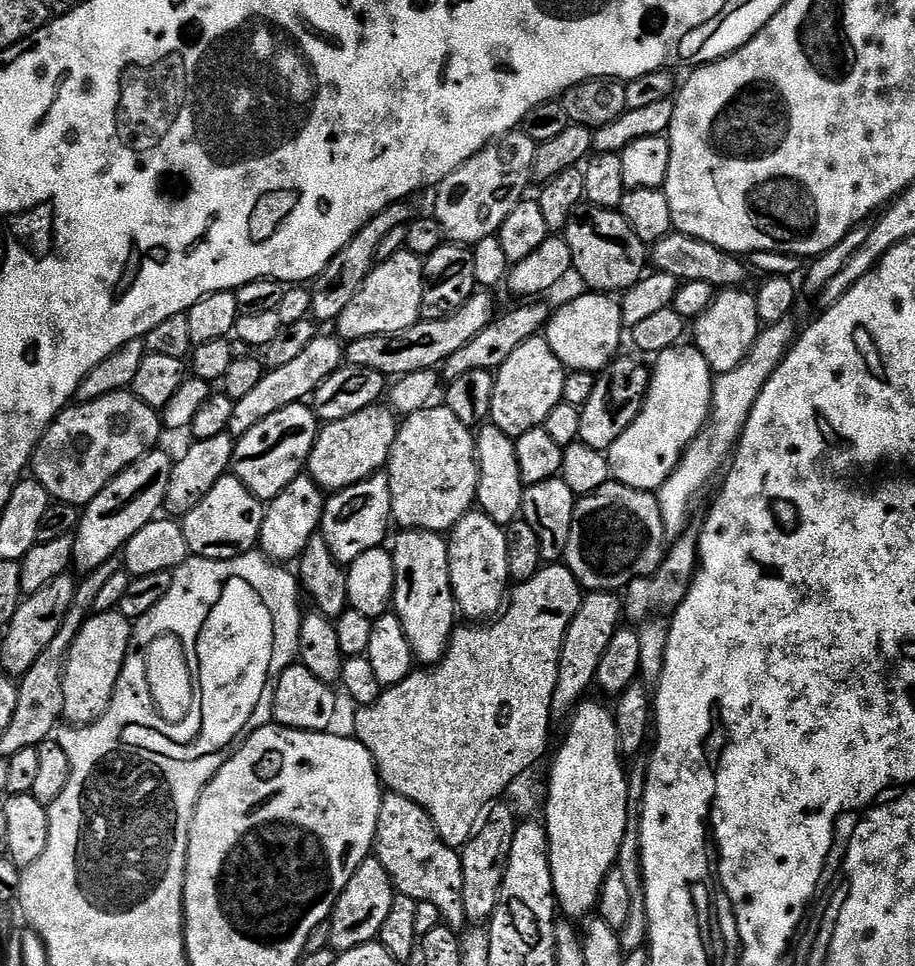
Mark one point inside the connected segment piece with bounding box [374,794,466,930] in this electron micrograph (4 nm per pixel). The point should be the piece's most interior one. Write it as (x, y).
(421, 866)

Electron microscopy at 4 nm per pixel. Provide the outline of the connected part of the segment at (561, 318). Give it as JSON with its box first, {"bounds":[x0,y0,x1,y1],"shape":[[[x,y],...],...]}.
{"bounds":[546,291,626,372],"shape":[[[589,291],[588,296],[576,296],[569,304],[551,313],[546,325],[546,339],[550,350],[562,361],[565,369],[574,372],[604,371],[617,359],[620,339],[625,339],[626,329],[620,305],[611,295]]]}

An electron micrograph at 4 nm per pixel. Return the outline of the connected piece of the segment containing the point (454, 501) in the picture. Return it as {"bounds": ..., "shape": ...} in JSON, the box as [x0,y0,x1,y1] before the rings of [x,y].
{"bounds":[386,406,476,533],"shape":[[[429,406],[403,417],[402,423],[396,429],[396,441],[388,455],[386,475],[390,486],[390,498],[392,499],[392,520],[400,523],[399,527],[404,530],[419,530],[421,532],[447,533],[462,517],[473,507],[476,498],[476,442],[473,429],[466,427],[447,406]]]}

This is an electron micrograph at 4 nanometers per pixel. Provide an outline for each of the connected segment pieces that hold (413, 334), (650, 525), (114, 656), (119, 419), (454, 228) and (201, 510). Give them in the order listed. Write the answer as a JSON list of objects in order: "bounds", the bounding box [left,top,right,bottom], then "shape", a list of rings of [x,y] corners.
[{"bounds":[346,291,498,378],"shape":[[[477,291],[456,312],[446,318],[437,320],[419,320],[414,326],[406,326],[406,330],[398,330],[394,334],[374,334],[366,338],[349,340],[346,344],[346,360],[360,368],[369,368],[379,372],[385,378],[399,378],[411,372],[426,372],[443,365],[466,342],[470,342],[486,326],[490,326],[498,315],[496,304],[489,293]]]},{"bounds":[563,482,666,592],"shape":[[[609,482],[588,496],[577,499],[572,529],[564,547],[563,563],[574,574],[581,589],[588,592],[610,592],[623,590],[635,580],[648,578],[659,569],[666,552],[666,533],[659,499],[653,493],[634,490],[625,484]]]},{"bounds":[63,610,134,725],"shape":[[[118,610],[96,612],[88,617],[70,645],[63,668],[63,719],[73,725],[91,724],[104,713],[130,651],[134,631],[129,617]]]},{"bounds":[30,391,162,506],"shape":[[[131,391],[111,392],[97,400],[76,402],[59,412],[40,437],[30,461],[30,472],[53,501],[83,506],[119,472],[155,449],[160,432],[162,420],[157,409],[146,406]]]},{"bounds":[434,130,537,246],"shape":[[[519,130],[503,132],[488,141],[462,166],[458,166],[438,186],[434,219],[445,241],[474,246],[482,238],[499,233],[502,222],[525,195],[524,187],[532,176],[537,144]]]},{"bounds":[182,476,265,560],"shape":[[[220,476],[204,497],[190,511],[183,513],[182,527],[189,553],[206,560],[228,560],[237,555],[238,550],[255,545],[264,521],[264,509],[265,505],[238,477]]]}]

